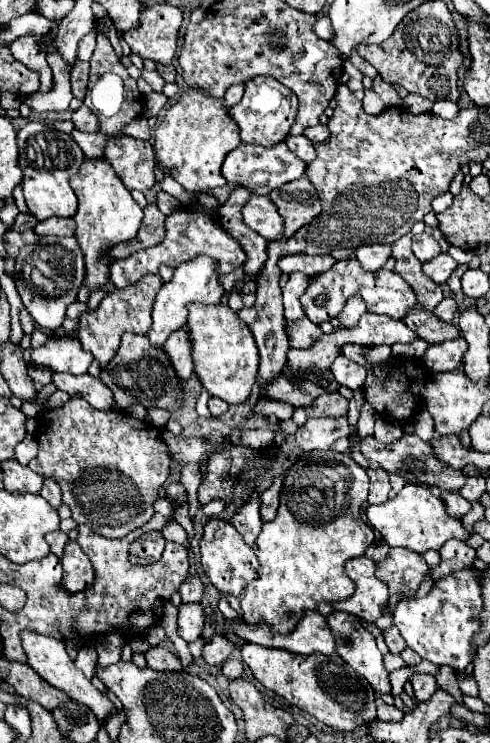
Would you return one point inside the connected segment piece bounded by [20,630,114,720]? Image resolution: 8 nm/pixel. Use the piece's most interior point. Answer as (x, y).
(47, 656)

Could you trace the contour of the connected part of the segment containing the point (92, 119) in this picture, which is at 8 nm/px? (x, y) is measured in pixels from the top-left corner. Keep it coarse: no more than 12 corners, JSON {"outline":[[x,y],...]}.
{"outline":[[88,106],[72,114],[72,122],[82,132],[100,130],[98,118]]}

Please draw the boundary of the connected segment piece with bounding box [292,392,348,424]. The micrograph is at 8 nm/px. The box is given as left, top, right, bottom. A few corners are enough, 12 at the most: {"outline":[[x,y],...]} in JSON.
{"outline":[[338,392],[322,394],[306,408],[294,408],[292,420],[338,416],[348,400]]}

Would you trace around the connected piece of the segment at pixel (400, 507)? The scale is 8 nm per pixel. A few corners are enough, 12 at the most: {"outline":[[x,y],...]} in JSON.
{"outline":[[418,484],[370,504],[368,522],[388,546],[440,550],[468,540],[444,502]]}

